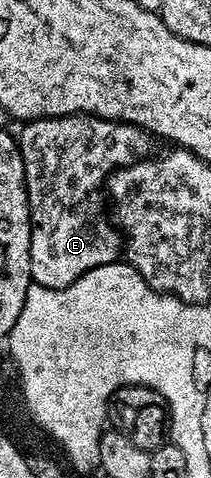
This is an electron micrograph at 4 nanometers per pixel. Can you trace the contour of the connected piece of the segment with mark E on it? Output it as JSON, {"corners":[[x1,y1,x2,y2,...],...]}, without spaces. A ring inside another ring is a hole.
{"corners":[[86,113,70,117,43,117,29,121,18,133,18,144,24,164,24,182,28,192,28,210,32,220,30,267,32,280,42,287,70,287,86,271,108,265,122,253,122,234,106,212,106,182,115,169,125,169,153,156,153,134,125,121,111,121]]}

